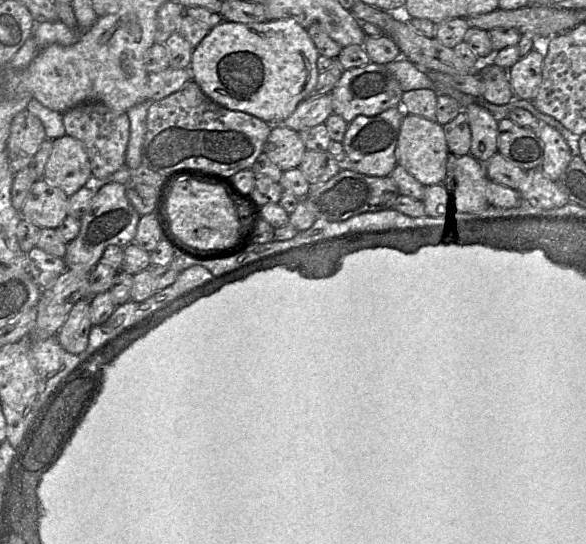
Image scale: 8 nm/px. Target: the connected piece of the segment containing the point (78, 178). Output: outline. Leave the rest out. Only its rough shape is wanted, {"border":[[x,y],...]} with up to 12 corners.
{"border":[[54,139],[43,178],[68,197],[92,185],[85,145]]}

